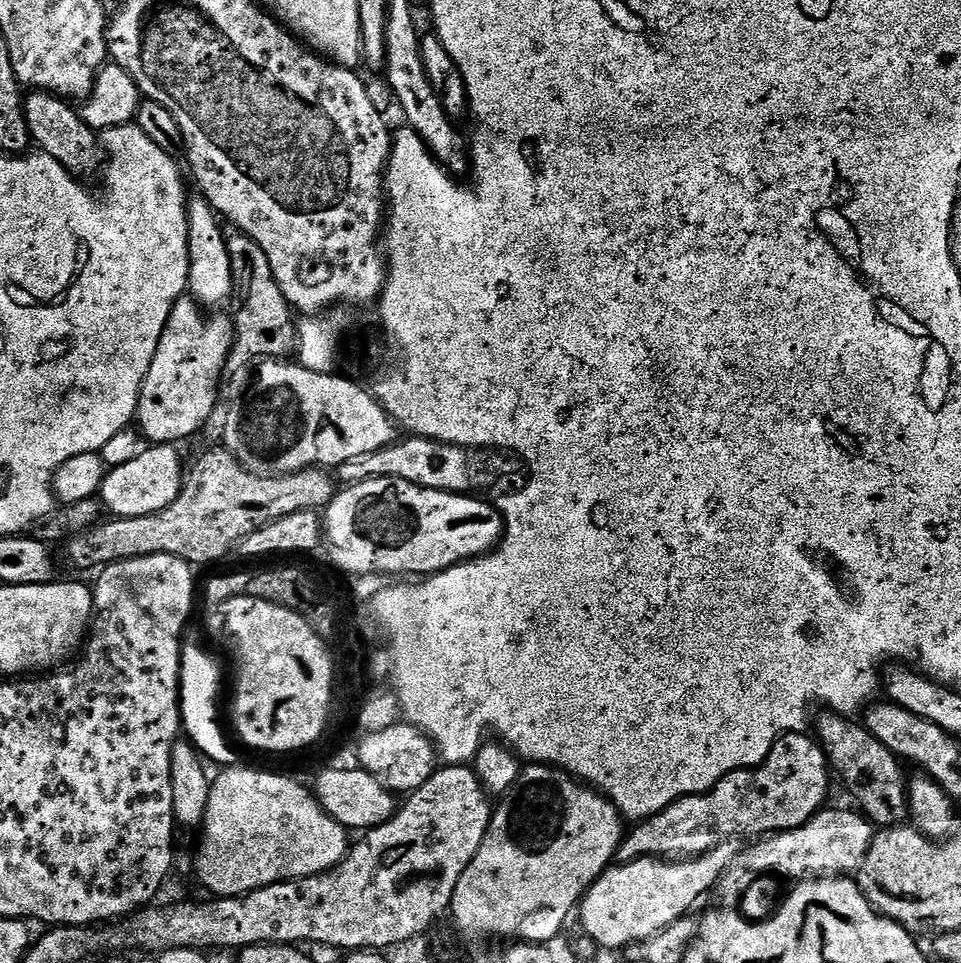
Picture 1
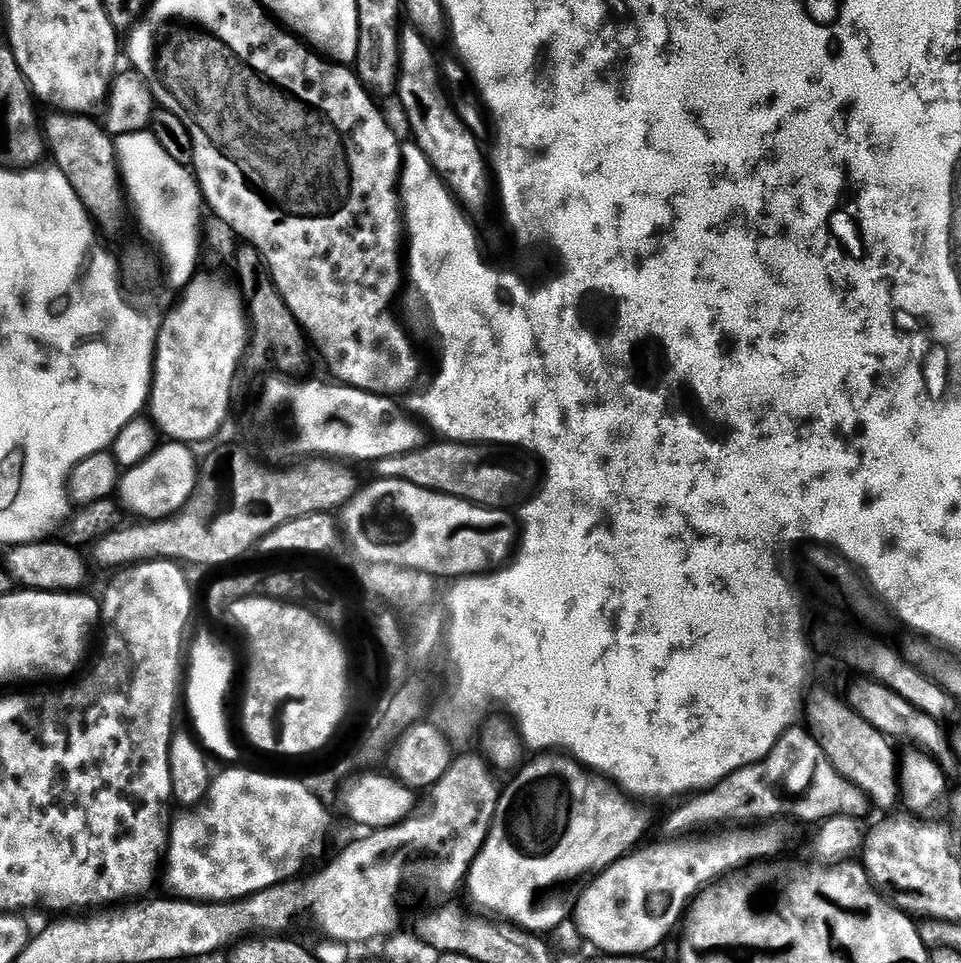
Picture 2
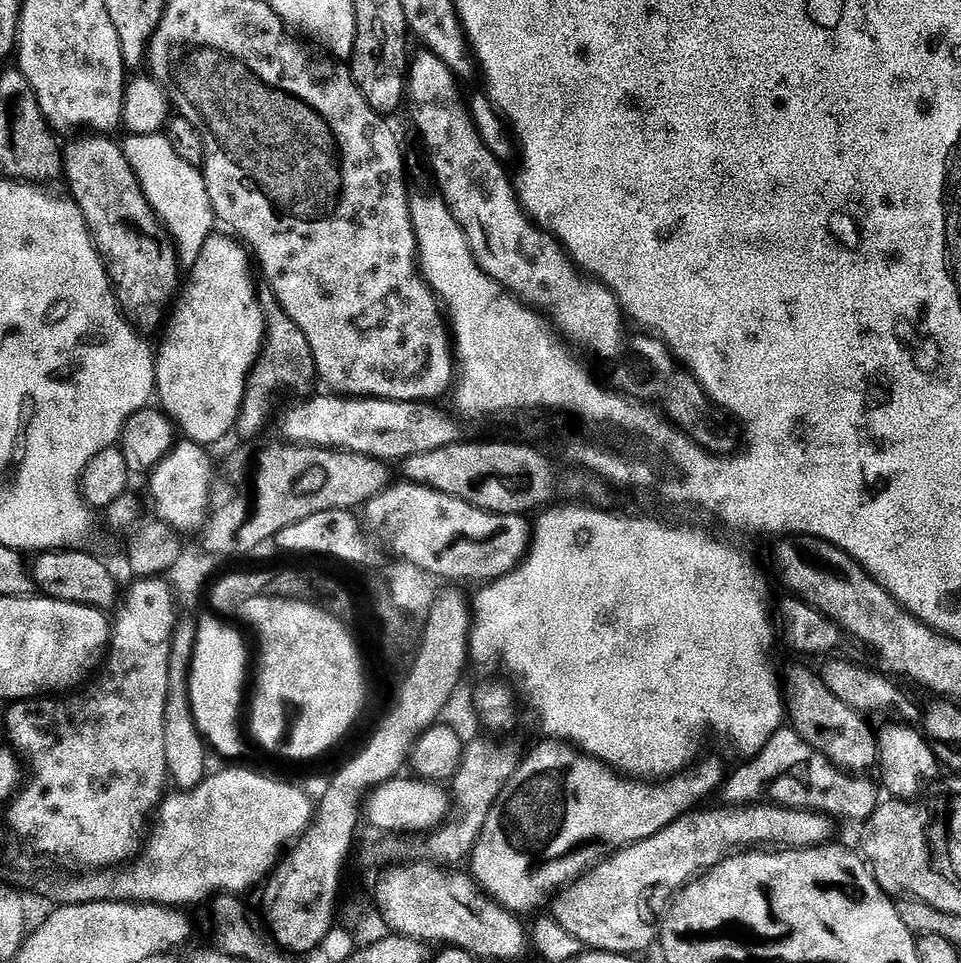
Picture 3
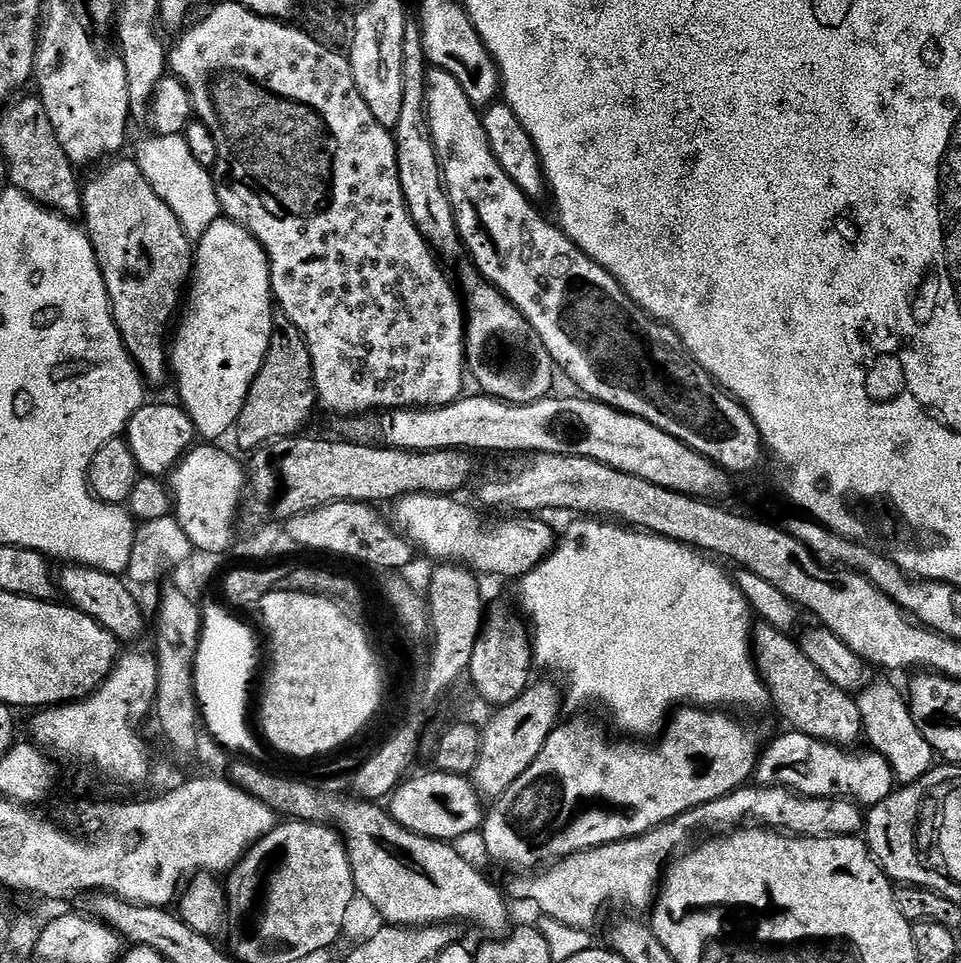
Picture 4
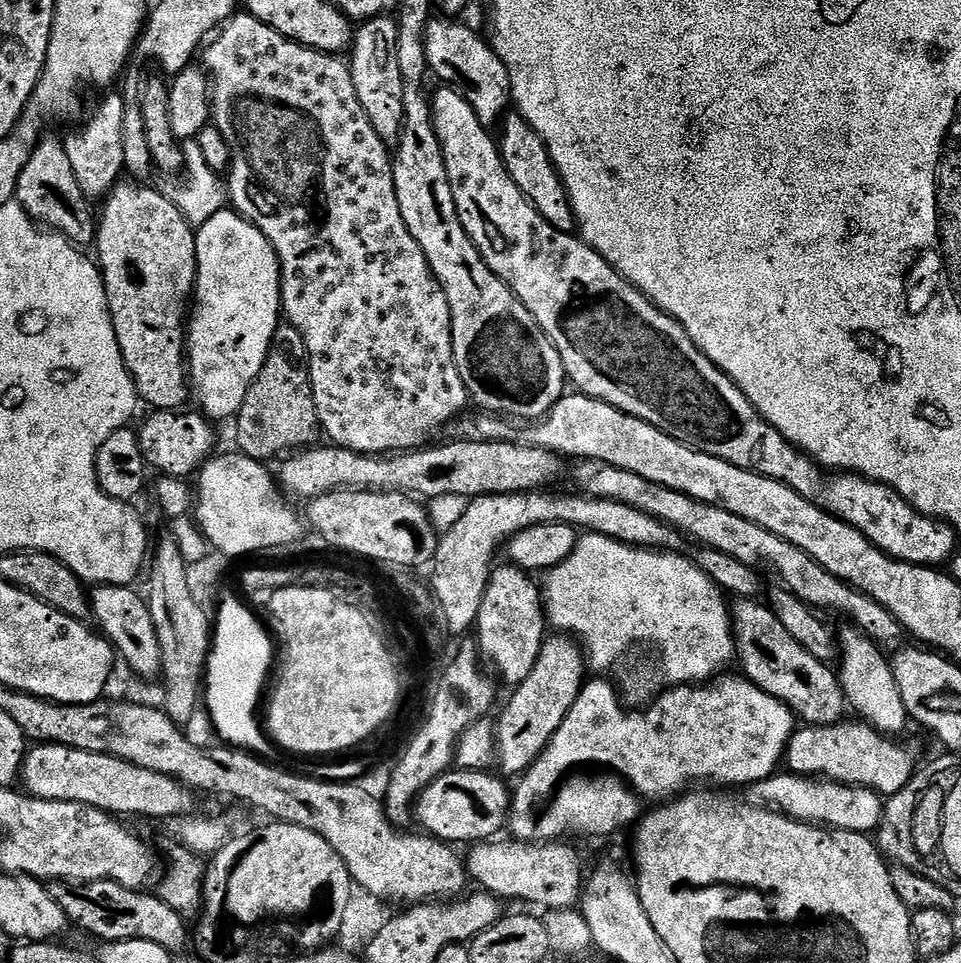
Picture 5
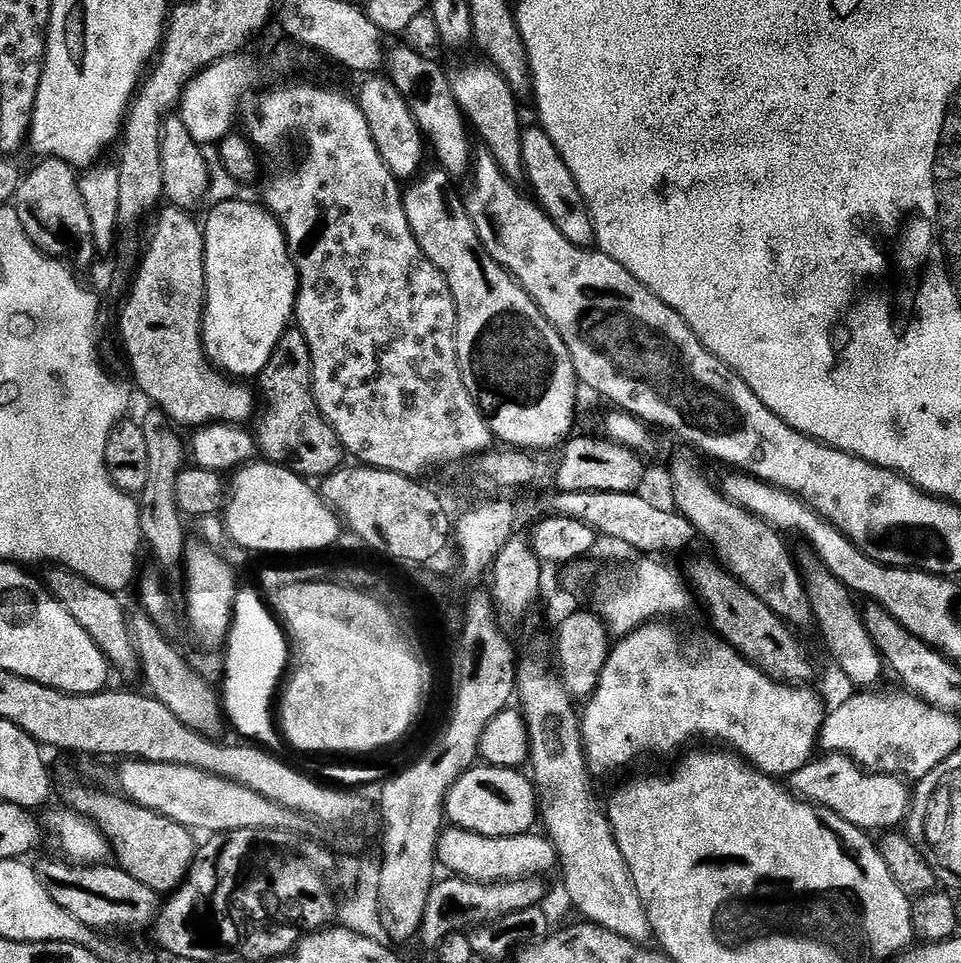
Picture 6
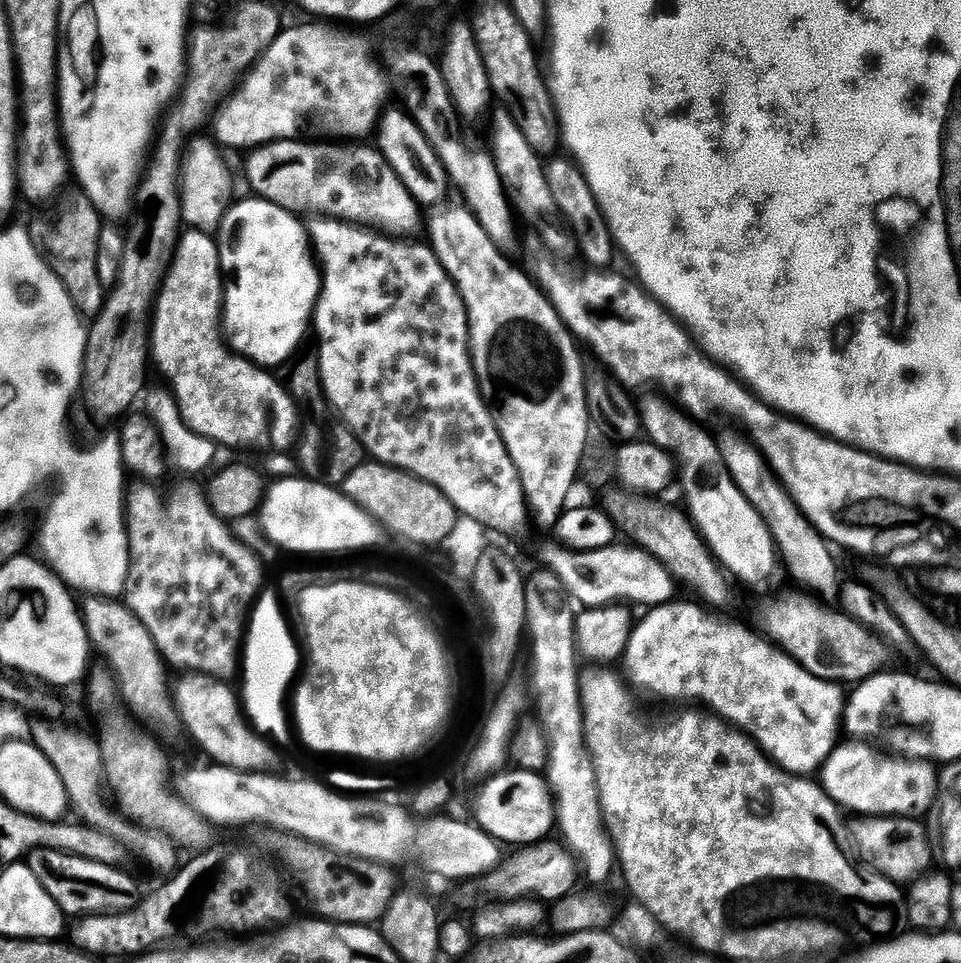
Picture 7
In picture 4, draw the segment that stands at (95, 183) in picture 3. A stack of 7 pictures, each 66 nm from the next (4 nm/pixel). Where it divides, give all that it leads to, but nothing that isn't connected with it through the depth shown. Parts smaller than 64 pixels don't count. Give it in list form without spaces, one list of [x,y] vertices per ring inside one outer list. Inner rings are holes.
[[[124,158],[105,163],[97,176],[86,180],[82,188],[82,220],[86,225],[86,235],[96,251],[96,261],[106,282],[108,301],[112,304],[112,317],[118,326],[122,342],[145,381],[149,385],[160,384],[170,376],[170,352],[166,347],[166,340],[164,344],[164,327],[171,322],[176,307],[177,312],[181,307],[180,291],[183,290],[184,283],[185,288],[189,283],[194,267],[194,244],[170,206],[154,192],[135,159],[120,159]]]

